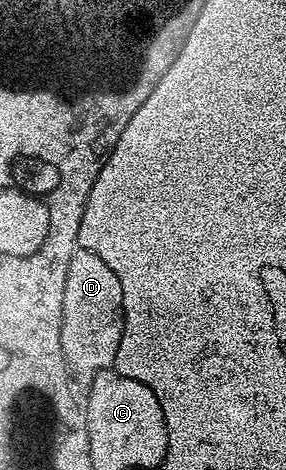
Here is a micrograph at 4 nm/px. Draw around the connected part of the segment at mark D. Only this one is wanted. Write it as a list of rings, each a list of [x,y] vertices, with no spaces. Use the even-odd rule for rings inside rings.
[[[75,248],[72,258],[66,262],[64,298],[60,302],[60,316],[63,330],[60,334],[62,357],[66,359],[70,389],[75,401],[84,402],[89,396],[89,387],[96,374],[113,369],[116,350],[124,330],[124,294],[120,290],[120,278],[112,274],[104,258],[96,258],[83,248]],[[80,320],[83,330],[79,328]],[[91,328],[96,330],[91,330]]]

